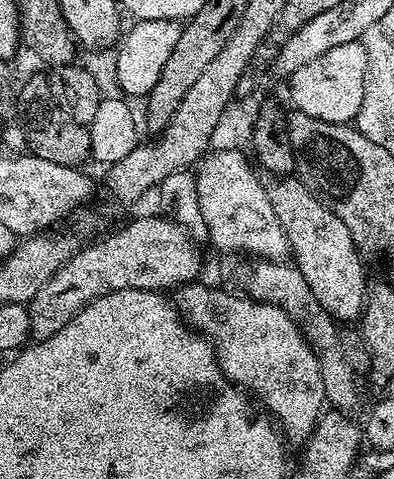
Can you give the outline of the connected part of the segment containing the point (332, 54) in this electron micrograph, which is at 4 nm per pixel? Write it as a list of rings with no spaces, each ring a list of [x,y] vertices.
[[[360,42],[330,48],[330,52],[326,52],[326,56],[322,56],[318,60],[310,60],[310,64],[306,64],[306,68],[298,68],[298,72],[290,75],[293,102],[291,105],[295,109],[301,110],[306,116],[314,116],[317,120],[351,123],[362,104],[360,74],[366,78],[368,76],[366,52]]]

